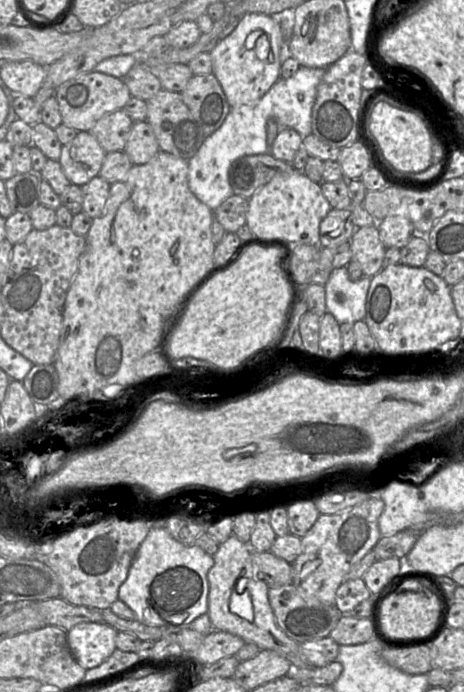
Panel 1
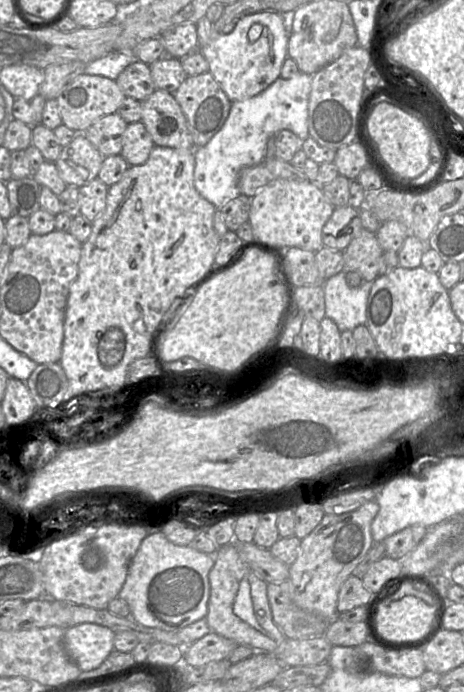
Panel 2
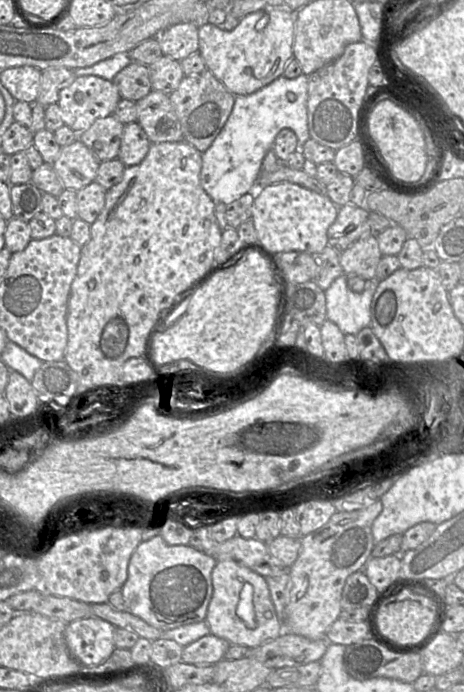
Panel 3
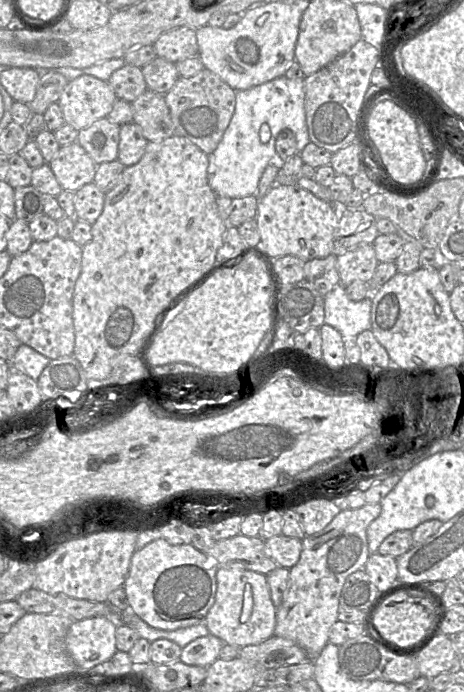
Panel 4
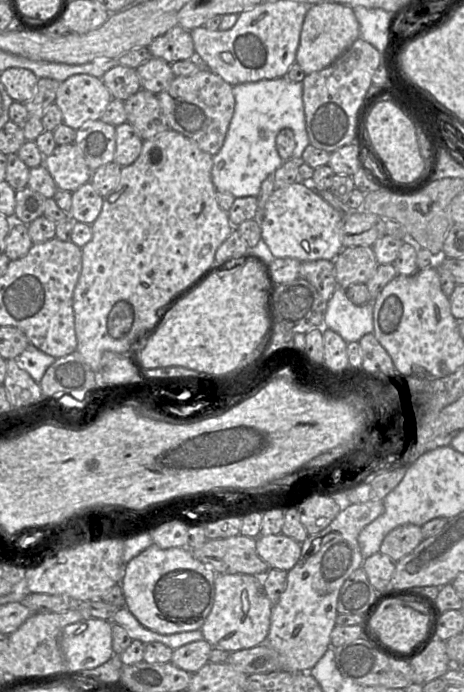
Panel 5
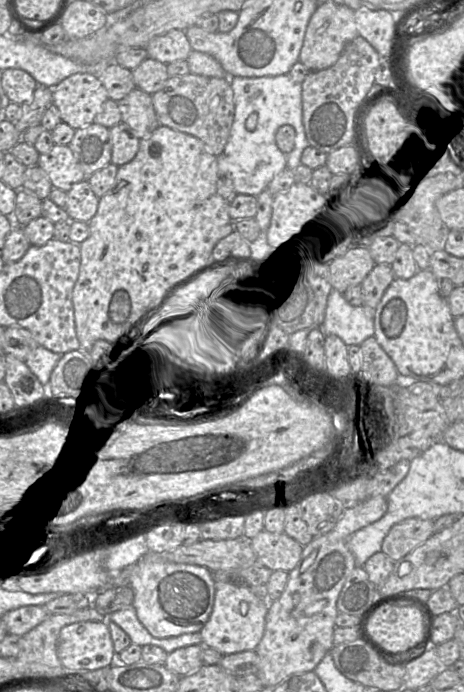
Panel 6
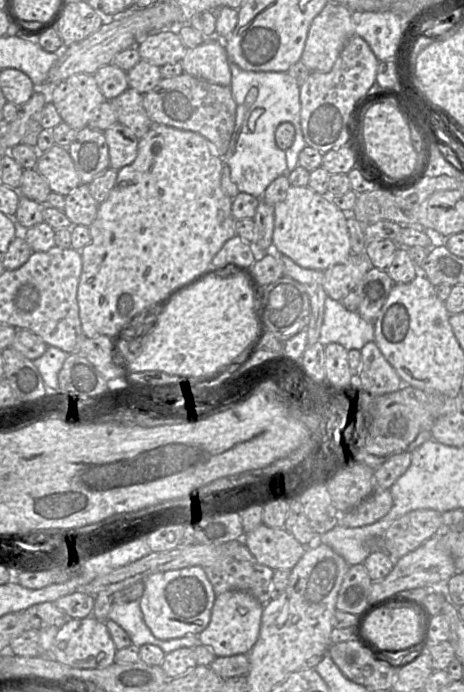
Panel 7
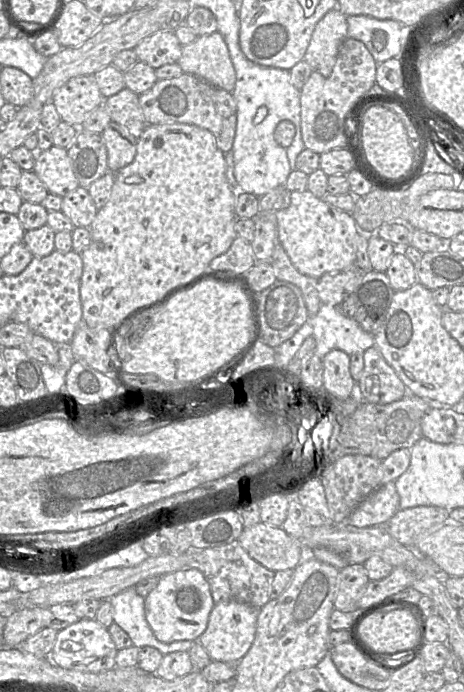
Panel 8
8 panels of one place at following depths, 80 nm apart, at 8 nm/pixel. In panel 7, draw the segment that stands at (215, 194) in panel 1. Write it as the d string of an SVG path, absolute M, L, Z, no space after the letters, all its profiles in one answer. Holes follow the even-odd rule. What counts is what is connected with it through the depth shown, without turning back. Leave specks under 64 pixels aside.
M231 62L231 91L236 102L236 123L229 148L223 156L223 164L230 168L233 182L239 192L262 198L267 187L279 176L287 175L298 166L298 156L307 146L301 127L300 86L287 72L255 72L246 71ZM251 88L258 89L258 97L251 106L246 106L246 96ZM284 122L290 122L295 128L294 142L286 151L281 150L275 141L277 127Z

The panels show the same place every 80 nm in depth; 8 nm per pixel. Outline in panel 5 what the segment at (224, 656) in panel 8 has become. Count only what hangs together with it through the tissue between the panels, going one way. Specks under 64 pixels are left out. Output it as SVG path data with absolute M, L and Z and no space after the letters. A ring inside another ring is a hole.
M216 573L212 609L201 627L204 640L228 652L249 649L266 642L272 603L262 590L262 577Z

